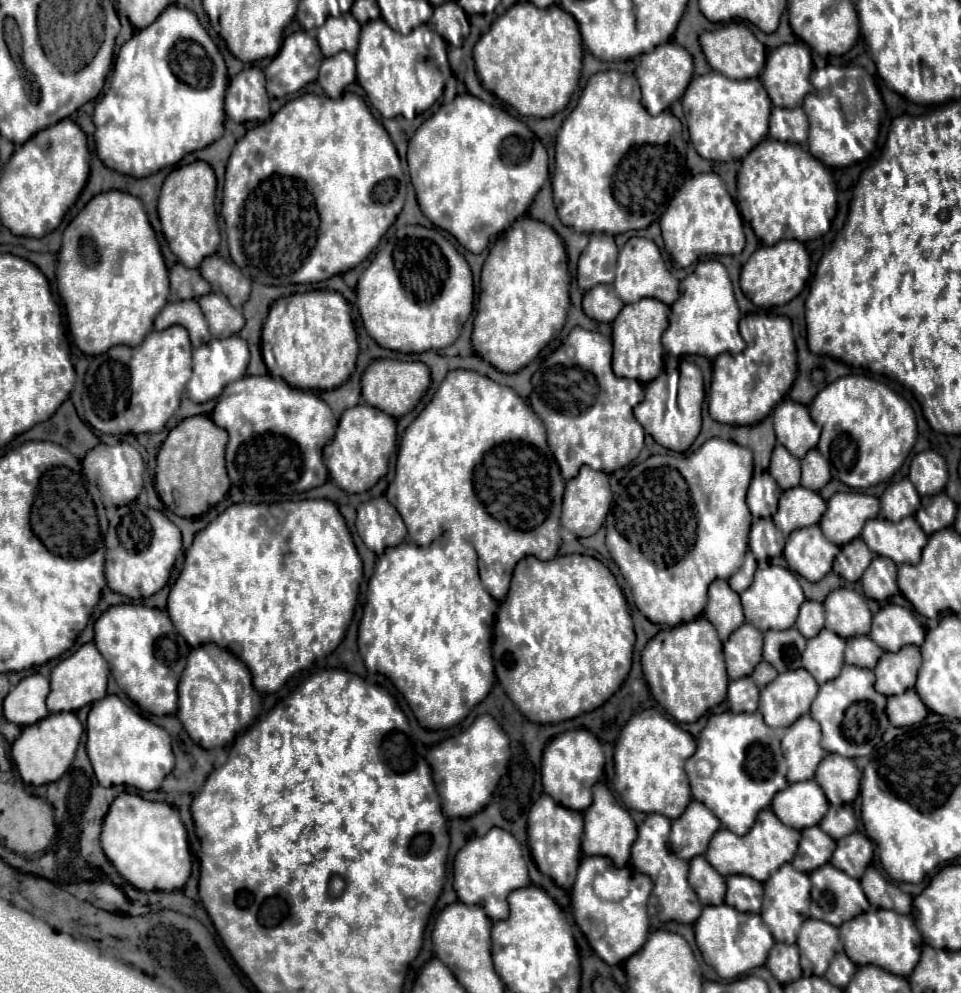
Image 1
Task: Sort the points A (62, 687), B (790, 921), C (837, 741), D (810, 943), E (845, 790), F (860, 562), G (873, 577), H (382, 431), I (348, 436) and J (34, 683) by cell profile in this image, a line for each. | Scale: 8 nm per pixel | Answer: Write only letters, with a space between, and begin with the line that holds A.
A
B
C
D
E
F
G
H I
J

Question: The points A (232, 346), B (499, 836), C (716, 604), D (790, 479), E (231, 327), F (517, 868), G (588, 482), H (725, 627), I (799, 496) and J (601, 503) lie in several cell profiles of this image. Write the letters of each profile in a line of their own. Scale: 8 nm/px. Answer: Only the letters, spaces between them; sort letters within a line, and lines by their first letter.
A
B F
C H
D
E
G J
I

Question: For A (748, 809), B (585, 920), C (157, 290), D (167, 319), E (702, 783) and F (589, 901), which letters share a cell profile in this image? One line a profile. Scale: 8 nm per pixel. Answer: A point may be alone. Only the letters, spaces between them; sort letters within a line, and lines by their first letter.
A E
B F
C
D

